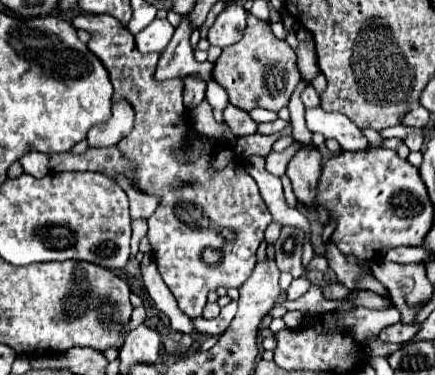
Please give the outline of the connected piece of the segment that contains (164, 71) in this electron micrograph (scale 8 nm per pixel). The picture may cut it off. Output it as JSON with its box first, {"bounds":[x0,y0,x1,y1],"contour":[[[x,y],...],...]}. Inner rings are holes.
{"bounds":[157,16,213,82],"contour":[[[183,16],[181,24],[177,26],[169,46],[165,52],[161,52],[161,60],[157,66],[157,80],[168,80],[172,78],[183,78],[183,75],[197,74],[205,82],[211,80],[213,64],[211,62],[197,62],[193,56],[193,48],[189,44],[193,32],[193,24],[189,16]]]}

